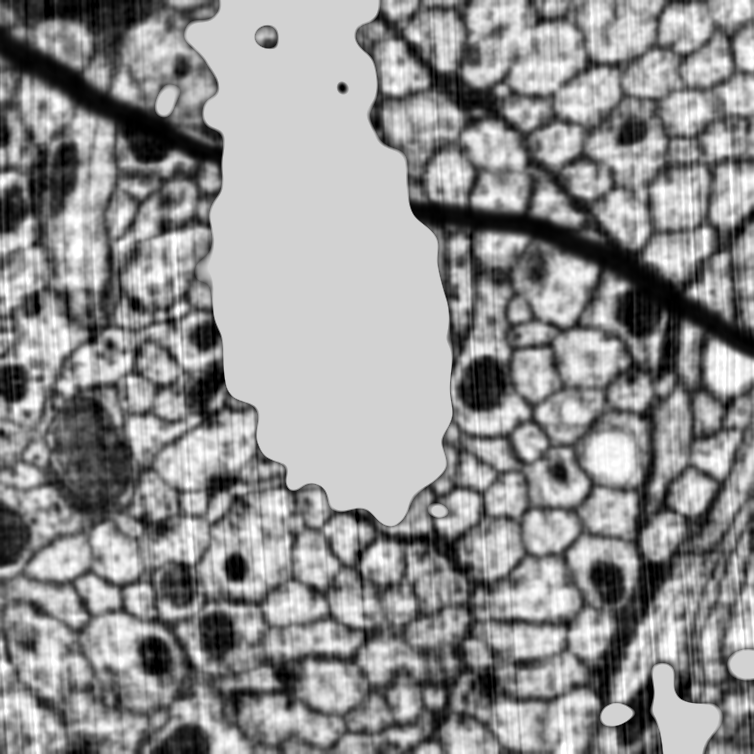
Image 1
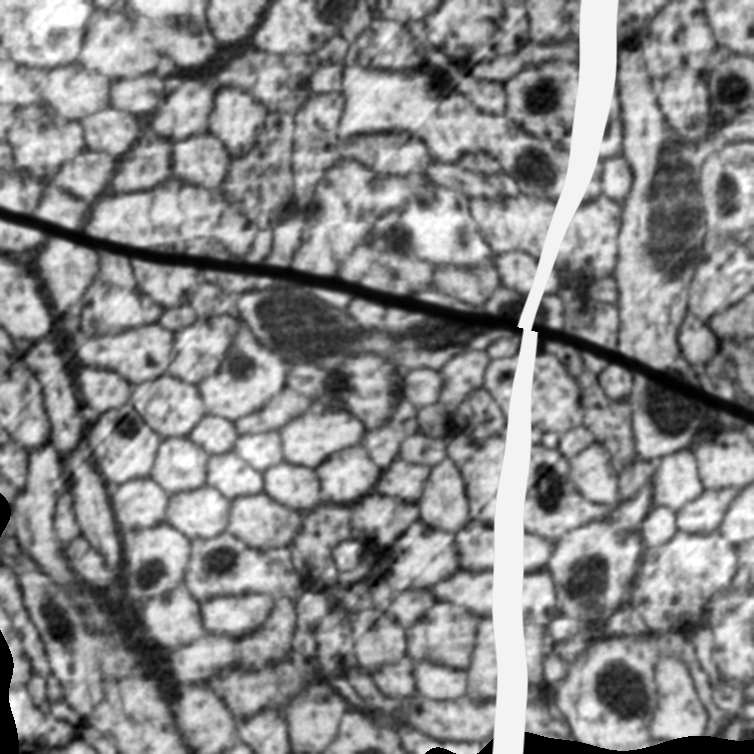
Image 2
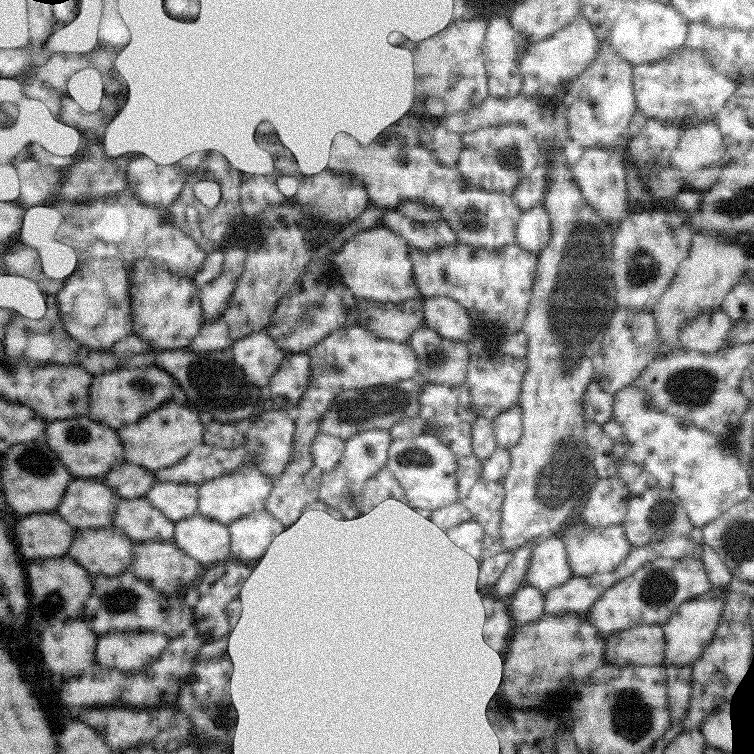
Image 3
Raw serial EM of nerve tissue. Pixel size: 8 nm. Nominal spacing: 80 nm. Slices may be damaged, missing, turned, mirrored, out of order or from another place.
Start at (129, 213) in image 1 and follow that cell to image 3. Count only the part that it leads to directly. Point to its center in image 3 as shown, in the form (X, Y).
(533, 229)

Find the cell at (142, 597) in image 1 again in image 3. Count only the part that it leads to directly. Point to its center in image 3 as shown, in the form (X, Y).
(528, 606)

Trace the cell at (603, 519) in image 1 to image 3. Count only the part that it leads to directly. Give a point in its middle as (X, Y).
(39, 537)

